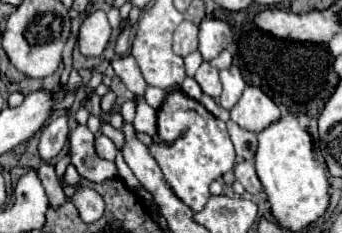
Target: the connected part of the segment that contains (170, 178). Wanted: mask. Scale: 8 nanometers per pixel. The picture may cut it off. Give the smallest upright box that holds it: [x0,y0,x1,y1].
[151,90,235,212]

